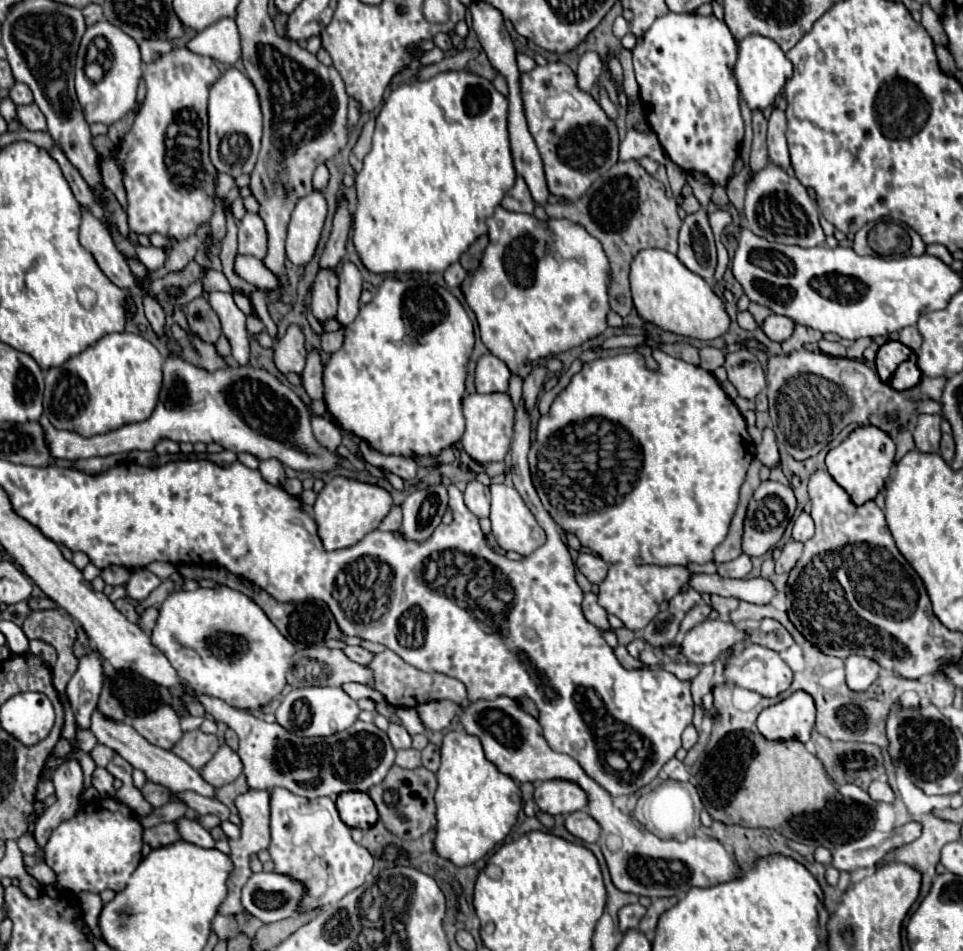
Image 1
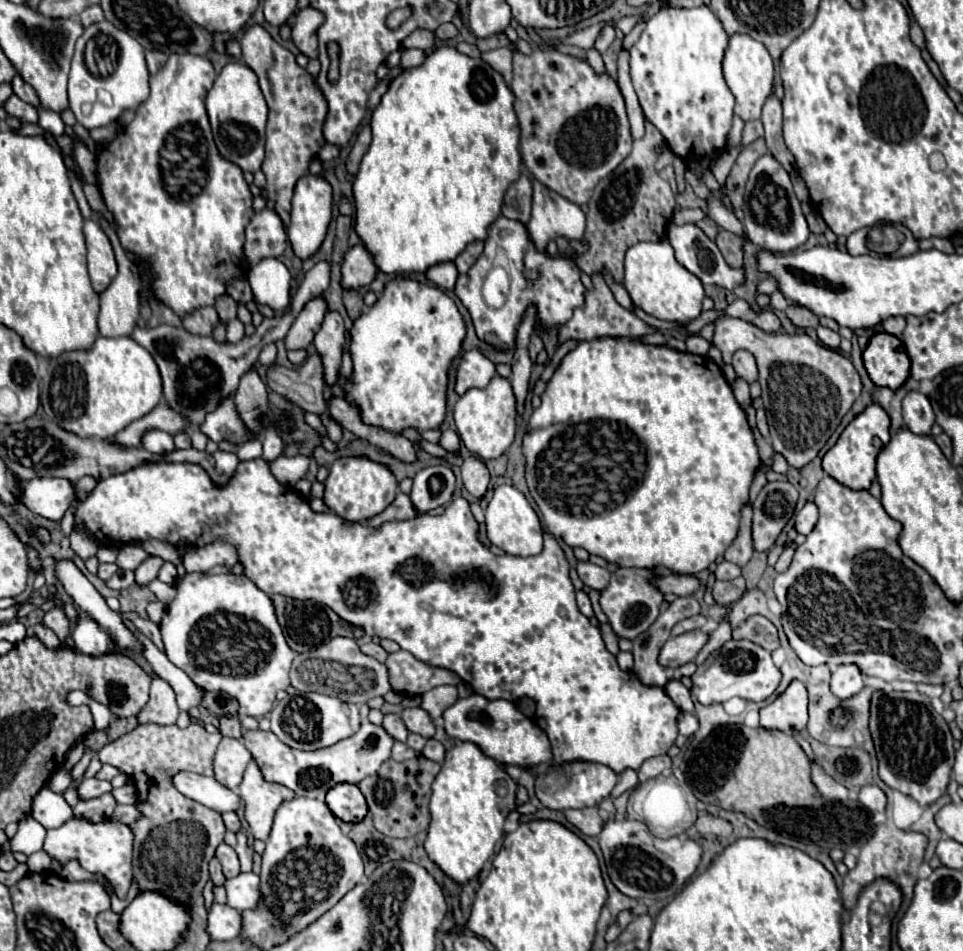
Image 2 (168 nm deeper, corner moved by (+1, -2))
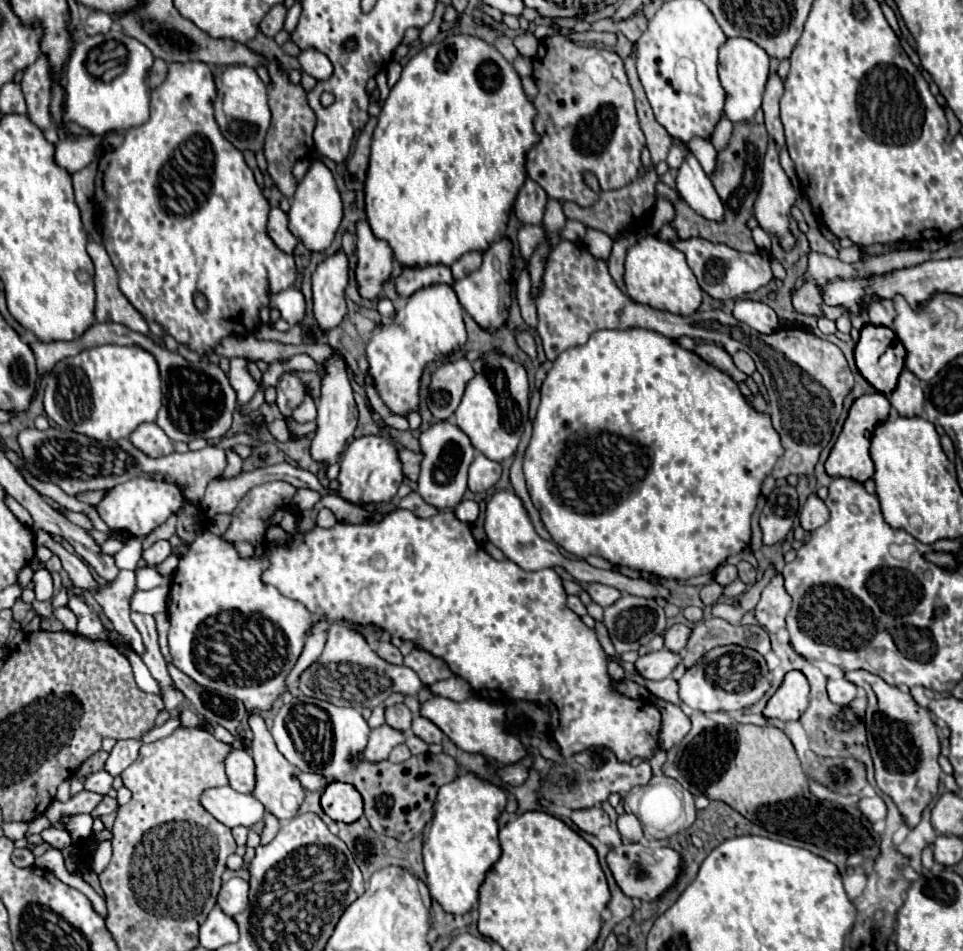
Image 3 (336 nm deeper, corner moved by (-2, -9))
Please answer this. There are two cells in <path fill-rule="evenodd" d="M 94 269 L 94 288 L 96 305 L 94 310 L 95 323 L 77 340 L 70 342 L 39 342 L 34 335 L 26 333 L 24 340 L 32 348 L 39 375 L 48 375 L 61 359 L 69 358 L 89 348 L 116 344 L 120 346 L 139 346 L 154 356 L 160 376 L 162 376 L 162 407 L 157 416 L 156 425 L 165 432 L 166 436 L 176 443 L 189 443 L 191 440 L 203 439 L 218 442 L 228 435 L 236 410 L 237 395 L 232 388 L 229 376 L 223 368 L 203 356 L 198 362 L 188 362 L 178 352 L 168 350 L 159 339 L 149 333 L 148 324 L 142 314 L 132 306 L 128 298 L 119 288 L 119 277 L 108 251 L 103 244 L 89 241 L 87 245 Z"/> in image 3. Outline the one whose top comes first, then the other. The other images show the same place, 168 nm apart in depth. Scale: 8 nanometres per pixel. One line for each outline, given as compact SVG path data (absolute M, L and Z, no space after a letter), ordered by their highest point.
M90 240L87 252L95 269L95 321L97 323L117 322L128 326L129 330L134 330L136 333L149 335L148 321L122 294L117 270L104 245Z
M95 322L83 336L70 342L39 342L31 333L26 333L24 340L34 352L41 376L48 375L61 359L69 358L92 347L108 344L139 346L140 349L152 354L158 364L162 376L162 407L155 423L173 443L178 441L189 443L196 439L216 443L229 433L234 410L239 404L236 391L232 388L229 376L226 376L223 368L219 364L210 362L207 356L201 357L198 362L188 362L178 352L168 350L159 339L153 338L150 334L136 333L134 330L129 330L128 326L117 322Z

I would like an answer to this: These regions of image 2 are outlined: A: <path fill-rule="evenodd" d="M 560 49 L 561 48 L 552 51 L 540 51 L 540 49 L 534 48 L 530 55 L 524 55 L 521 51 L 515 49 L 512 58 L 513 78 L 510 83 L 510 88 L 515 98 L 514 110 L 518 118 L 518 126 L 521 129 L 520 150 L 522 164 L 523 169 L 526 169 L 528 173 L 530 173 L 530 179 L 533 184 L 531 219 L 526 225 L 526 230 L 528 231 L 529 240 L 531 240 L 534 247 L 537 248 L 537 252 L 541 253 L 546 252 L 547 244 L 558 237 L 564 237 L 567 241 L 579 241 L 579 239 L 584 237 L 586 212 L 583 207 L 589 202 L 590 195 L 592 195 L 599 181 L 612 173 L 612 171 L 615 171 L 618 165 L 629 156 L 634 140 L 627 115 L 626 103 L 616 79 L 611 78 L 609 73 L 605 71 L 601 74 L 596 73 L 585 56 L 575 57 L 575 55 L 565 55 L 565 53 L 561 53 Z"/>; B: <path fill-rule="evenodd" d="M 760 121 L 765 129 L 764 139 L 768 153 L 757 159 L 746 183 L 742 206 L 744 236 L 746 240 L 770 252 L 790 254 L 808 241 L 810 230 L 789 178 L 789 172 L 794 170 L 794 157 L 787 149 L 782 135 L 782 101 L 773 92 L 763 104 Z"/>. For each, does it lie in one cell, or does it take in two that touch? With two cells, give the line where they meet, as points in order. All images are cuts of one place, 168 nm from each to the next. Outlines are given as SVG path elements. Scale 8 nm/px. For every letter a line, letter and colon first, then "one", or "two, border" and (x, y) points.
A: two, border (530, 176), (556, 191), (582, 207)
B: two, border (768, 151), (778, 162), (788, 172)

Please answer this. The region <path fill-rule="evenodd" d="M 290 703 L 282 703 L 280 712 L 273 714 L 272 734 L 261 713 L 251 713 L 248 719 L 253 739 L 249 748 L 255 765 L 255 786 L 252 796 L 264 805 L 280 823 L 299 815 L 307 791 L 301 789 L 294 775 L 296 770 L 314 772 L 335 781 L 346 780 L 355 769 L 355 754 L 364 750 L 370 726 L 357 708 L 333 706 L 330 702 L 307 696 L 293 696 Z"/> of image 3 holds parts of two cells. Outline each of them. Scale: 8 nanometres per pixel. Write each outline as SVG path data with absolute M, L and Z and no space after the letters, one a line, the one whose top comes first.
M293 696L290 703L282 703L280 712L273 714L272 737L278 751L284 758L302 772L314 772L335 781L346 780L355 769L355 754L364 750L370 735L370 726L357 708L333 706L330 702L307 696Z
M251 713L248 725L254 735L249 748L255 765L255 786L251 790L252 796L264 805L266 813L273 814L280 823L284 823L299 815L299 808L304 803L307 791L301 789L299 782L294 777L295 766L292 766L276 748L276 743L267 729L263 714Z

